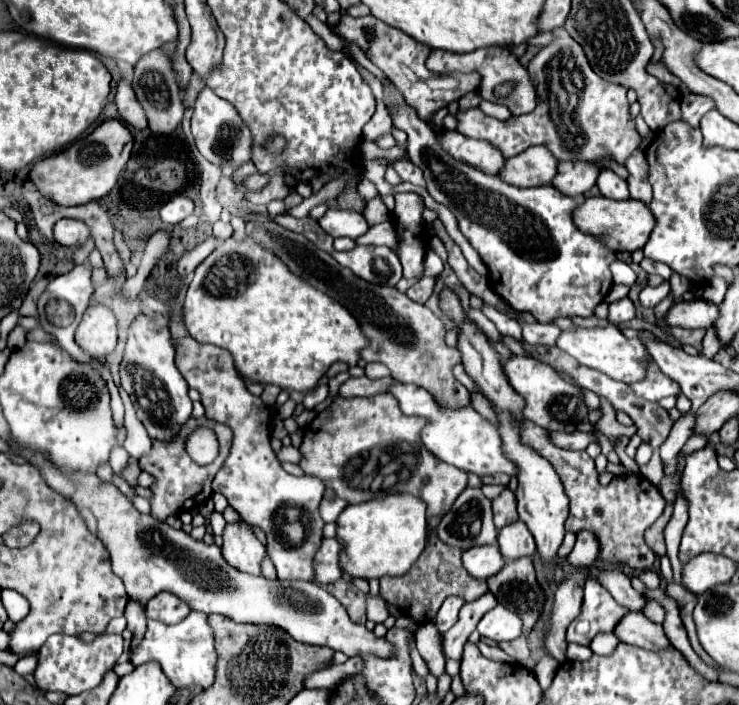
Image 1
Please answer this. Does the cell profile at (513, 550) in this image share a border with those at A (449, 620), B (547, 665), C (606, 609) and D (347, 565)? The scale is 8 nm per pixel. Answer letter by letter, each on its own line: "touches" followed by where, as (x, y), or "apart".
A: apart
B: apart
C: apart
D: apart

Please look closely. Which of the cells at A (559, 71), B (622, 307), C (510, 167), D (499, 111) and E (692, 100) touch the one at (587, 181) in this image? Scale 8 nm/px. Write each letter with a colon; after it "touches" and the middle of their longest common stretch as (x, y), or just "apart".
A: touches (581, 161)
B: apart
C: touches (556, 172)
D: apart
E: apart

